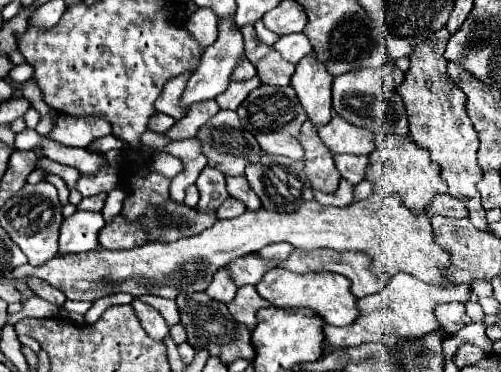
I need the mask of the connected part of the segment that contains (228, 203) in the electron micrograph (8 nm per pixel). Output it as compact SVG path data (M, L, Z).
M229 196L229 198L219 206L217 216L219 216L219 218L233 218L233 216L243 214L243 210L245 210L245 204L243 204L241 200L237 200L237 198L231 198L231 196Z

